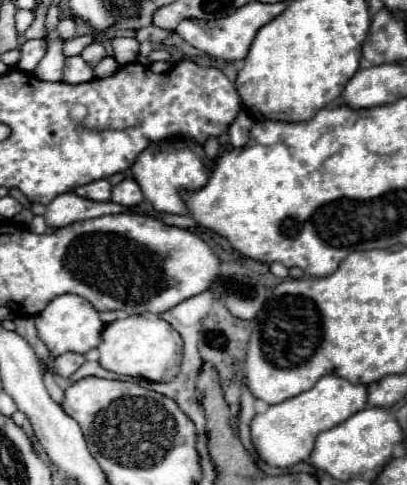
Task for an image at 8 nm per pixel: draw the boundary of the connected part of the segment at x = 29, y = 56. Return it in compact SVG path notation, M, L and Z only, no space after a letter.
M41 38L41 40L31 40L31 42L25 42L21 46L21 60L19 60L19 68L23 72L33 72L35 66L39 64L39 60L45 56L47 52L47 40Z

